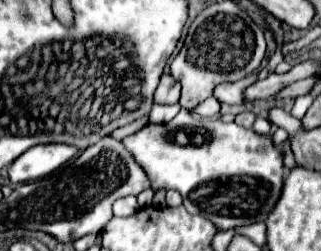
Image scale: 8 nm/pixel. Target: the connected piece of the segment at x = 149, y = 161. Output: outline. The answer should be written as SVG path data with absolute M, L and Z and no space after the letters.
M182 109L170 123L150 123L142 131L124 139L126 149L146 169L152 189L178 189L184 207L192 215L210 219L218 229L236 229L242 225L266 221L268 213L276 207L280 187L284 185L286 167L282 163L282 151L272 143L270 135L260 135L252 129L244 129L236 123L222 123L220 119L194 119Z

